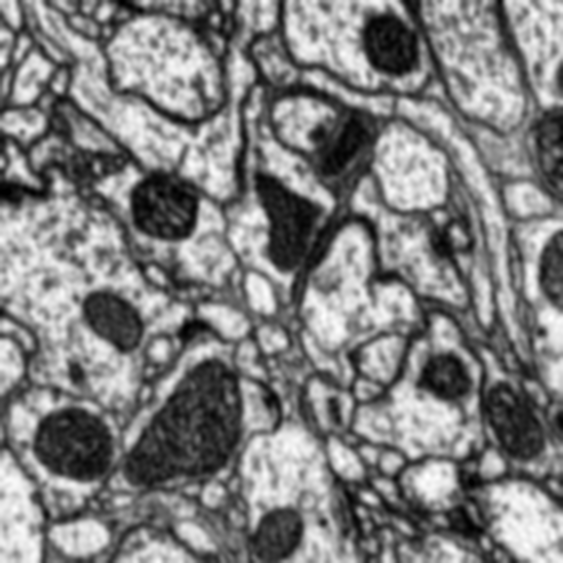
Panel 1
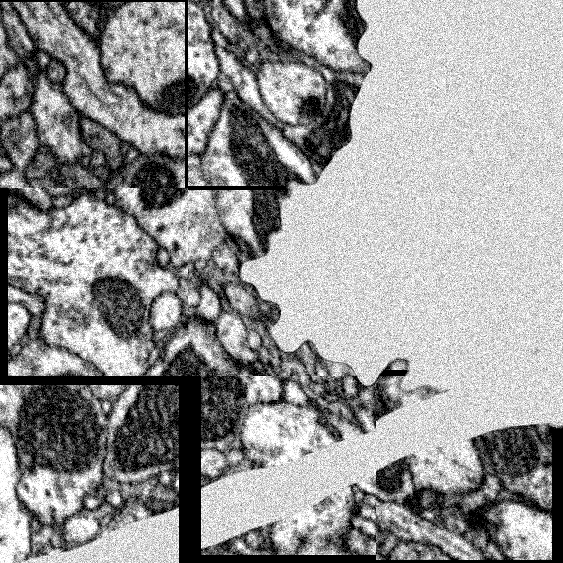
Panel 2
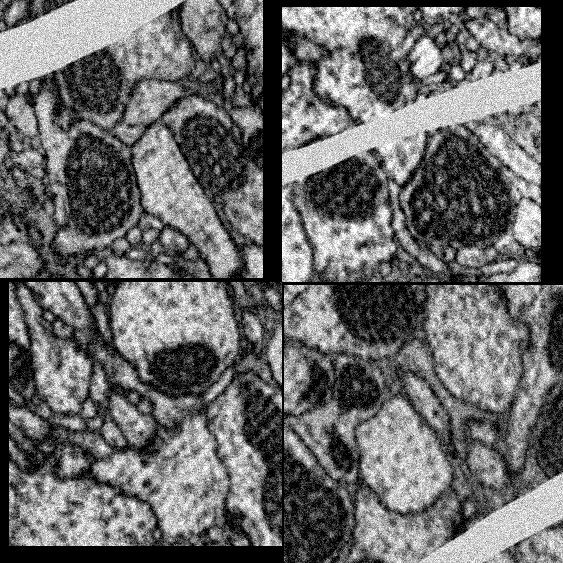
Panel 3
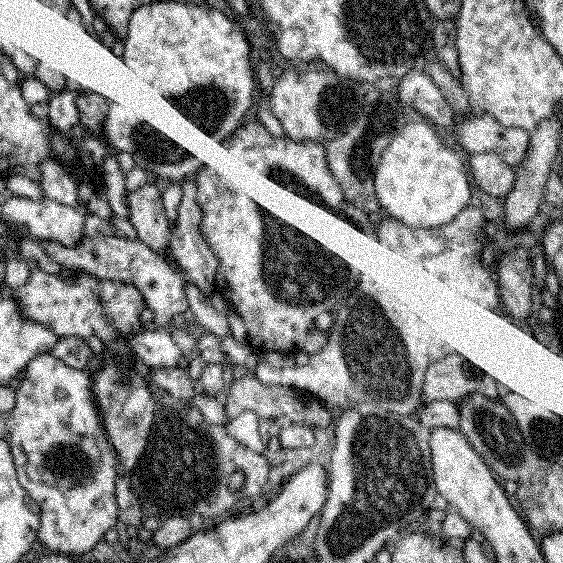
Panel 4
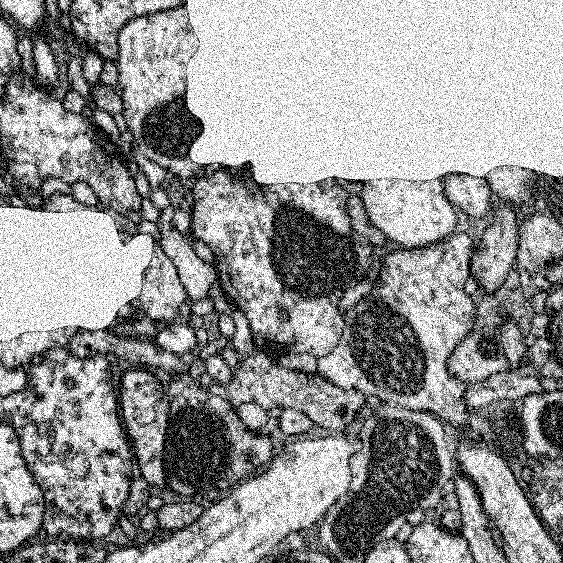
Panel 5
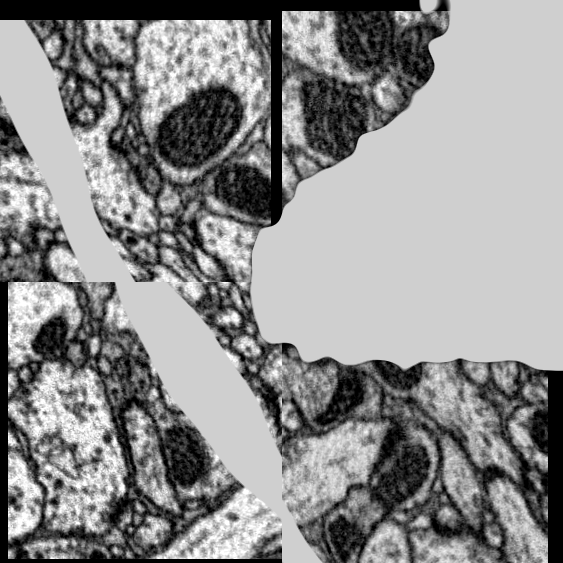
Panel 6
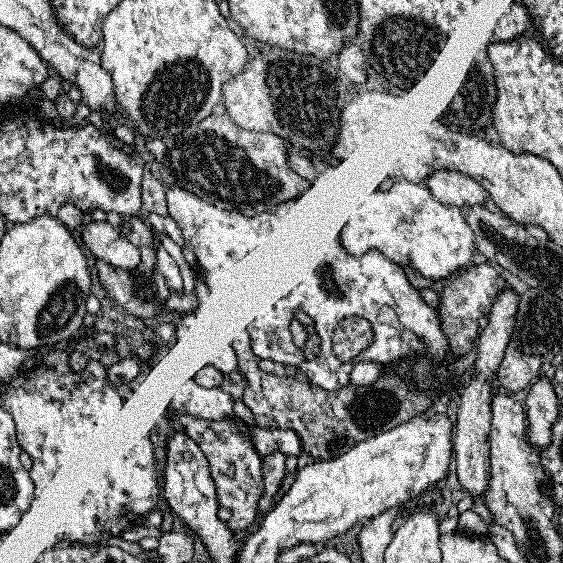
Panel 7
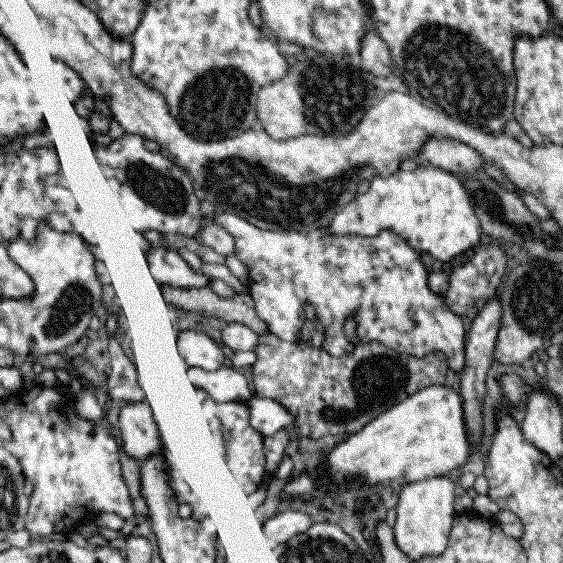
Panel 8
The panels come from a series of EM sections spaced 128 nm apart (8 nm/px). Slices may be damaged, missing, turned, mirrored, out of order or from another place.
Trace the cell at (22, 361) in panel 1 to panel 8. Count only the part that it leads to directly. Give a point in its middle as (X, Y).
(67, 285)

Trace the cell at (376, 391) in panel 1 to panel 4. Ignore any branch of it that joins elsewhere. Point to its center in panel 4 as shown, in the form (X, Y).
(442, 414)

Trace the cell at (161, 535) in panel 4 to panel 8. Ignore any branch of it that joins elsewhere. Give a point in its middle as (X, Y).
(139, 550)

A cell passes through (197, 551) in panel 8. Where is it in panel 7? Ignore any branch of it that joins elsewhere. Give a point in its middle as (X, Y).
(219, 541)

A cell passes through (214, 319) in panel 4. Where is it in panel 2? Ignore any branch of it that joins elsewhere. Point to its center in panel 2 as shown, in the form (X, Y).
(243, 300)

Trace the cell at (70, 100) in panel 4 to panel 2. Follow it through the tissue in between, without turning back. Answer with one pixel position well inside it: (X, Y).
(55, 71)

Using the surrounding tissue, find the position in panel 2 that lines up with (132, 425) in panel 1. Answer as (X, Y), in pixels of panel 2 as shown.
(114, 401)

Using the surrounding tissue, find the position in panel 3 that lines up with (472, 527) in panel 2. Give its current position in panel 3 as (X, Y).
(187, 249)

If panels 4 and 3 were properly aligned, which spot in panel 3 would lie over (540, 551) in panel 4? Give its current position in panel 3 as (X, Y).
(254, 269)

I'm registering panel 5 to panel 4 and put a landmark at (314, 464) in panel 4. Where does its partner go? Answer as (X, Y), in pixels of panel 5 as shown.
(323, 450)

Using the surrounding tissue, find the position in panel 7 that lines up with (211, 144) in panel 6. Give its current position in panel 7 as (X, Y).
(180, 115)

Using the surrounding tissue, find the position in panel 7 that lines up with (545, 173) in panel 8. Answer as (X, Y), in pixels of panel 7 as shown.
(535, 197)

